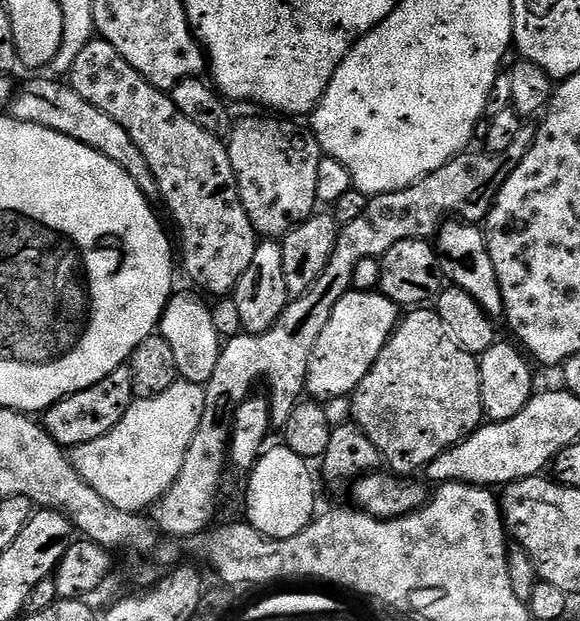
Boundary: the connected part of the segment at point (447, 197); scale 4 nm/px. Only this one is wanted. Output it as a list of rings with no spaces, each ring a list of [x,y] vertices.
[[[521,125],[510,148],[506,148],[503,154],[465,152],[454,156],[442,164],[442,168],[430,172],[404,190],[369,197],[366,212],[362,212],[358,220],[350,220],[339,227],[334,252],[316,283],[301,298],[291,299],[282,316],[278,316],[278,320],[266,332],[241,332],[238,337],[227,339],[221,345],[214,376],[210,376],[210,380],[203,385],[204,407],[202,420],[198,420],[198,432],[194,432],[194,440],[190,440],[190,448],[186,448],[186,460],[182,460],[178,480],[174,480],[172,487],[154,507],[154,525],[161,535],[172,540],[183,540],[203,534],[213,525],[212,517],[220,502],[224,469],[227,471],[230,466],[228,421],[237,406],[253,397],[255,390],[252,389],[259,382],[268,385],[266,397],[272,408],[273,427],[283,428],[286,420],[290,420],[290,412],[294,412],[296,405],[302,401],[308,385],[310,352],[314,352],[314,344],[318,344],[318,336],[322,336],[322,328],[326,328],[326,320],[330,320],[334,304],[338,304],[338,300],[348,293],[354,264],[358,264],[358,260],[381,258],[402,240],[435,239],[437,230],[449,216],[473,224],[483,223],[496,202],[502,184],[506,184],[510,172],[514,172],[522,156],[526,156],[532,147],[535,135],[535,125]]]

